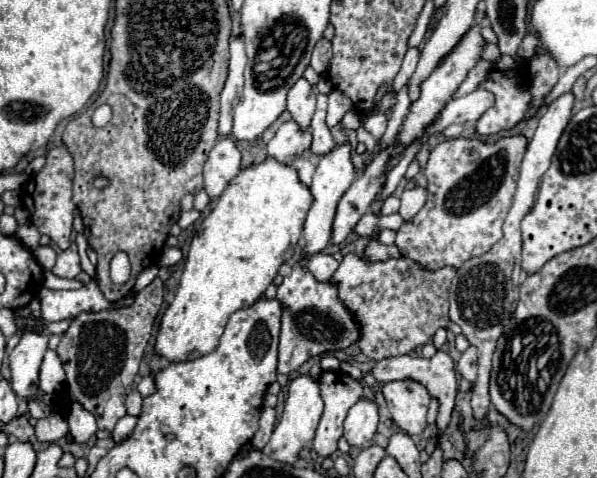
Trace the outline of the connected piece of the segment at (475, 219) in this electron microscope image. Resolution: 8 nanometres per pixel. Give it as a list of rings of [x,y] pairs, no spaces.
[[[458,137],[446,139],[444,143],[436,145],[426,165],[428,201],[418,211],[416,217],[412,217],[400,227],[396,235],[396,247],[400,249],[400,253],[408,255],[408,259],[416,259],[416,263],[420,263],[420,267],[428,267],[428,271],[436,271],[440,267],[460,269],[468,259],[488,253],[490,247],[502,237],[502,223],[512,203],[524,151],[526,151],[524,137],[504,137],[496,143]]]

